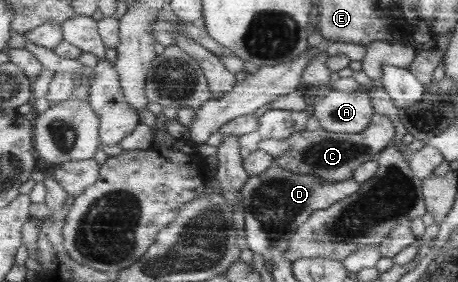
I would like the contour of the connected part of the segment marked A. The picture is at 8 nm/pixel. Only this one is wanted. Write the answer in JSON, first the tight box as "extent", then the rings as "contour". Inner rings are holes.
{"extent":[313,89,375,134],"contour":[[[332,89],[313,108],[313,116],[329,132],[357,134],[365,131],[375,114],[372,98],[364,92]]]}

